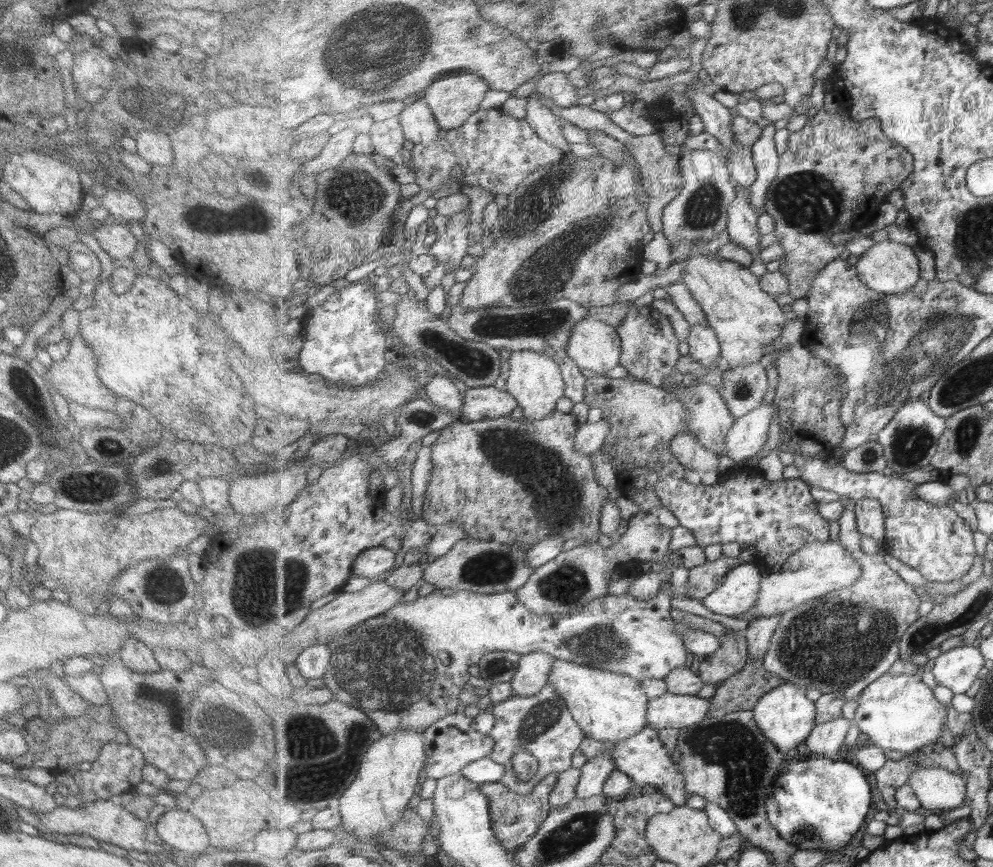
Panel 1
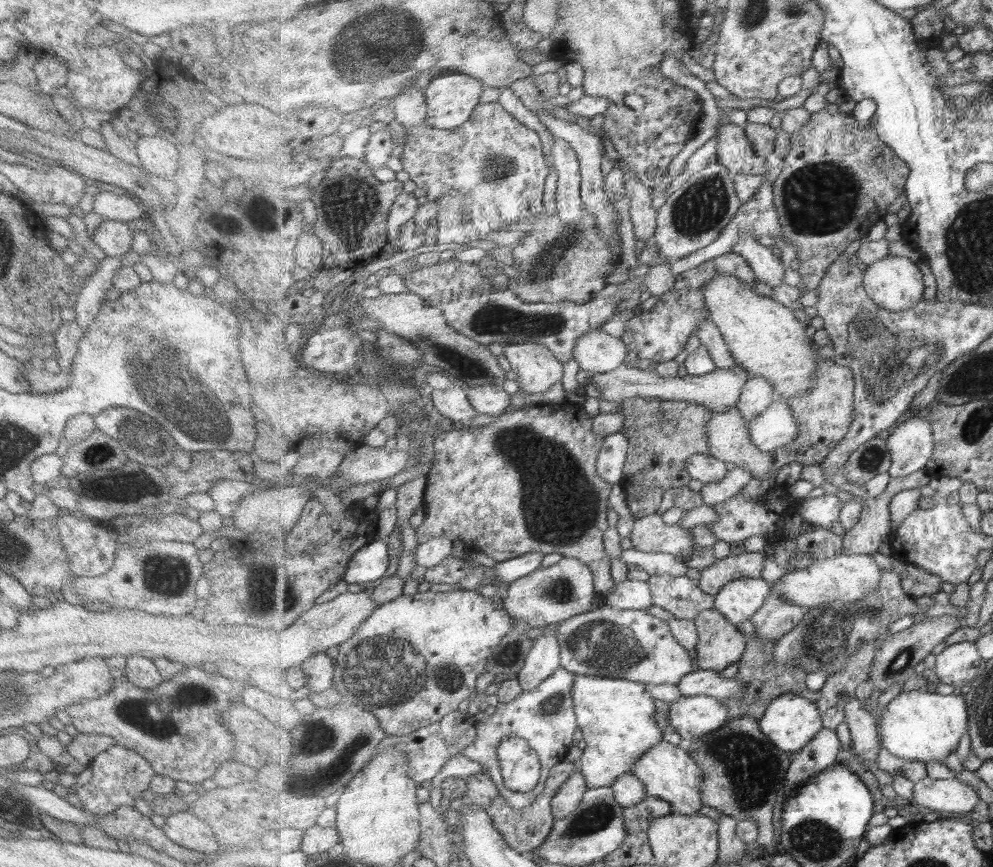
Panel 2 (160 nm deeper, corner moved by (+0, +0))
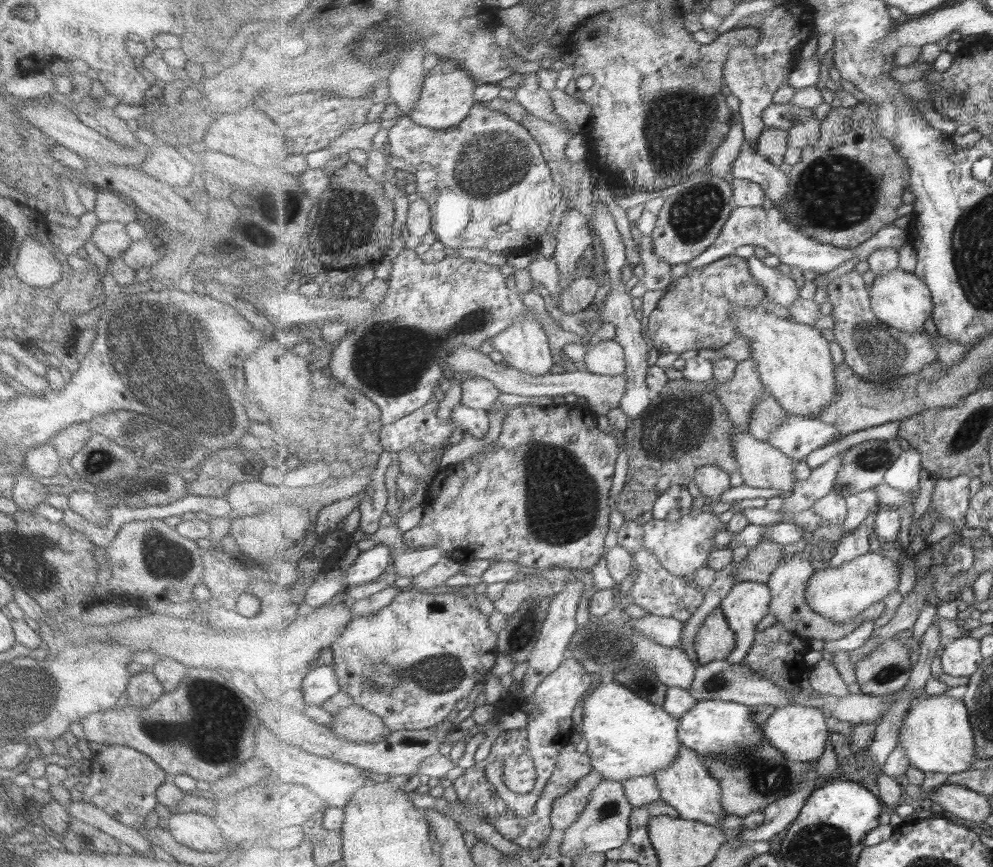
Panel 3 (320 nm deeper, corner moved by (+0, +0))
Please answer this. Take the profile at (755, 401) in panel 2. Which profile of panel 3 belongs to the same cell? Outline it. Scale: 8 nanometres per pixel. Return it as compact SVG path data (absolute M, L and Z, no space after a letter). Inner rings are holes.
M769 392L758 400L749 423L750 433L757 438L766 442L770 434L777 430L779 424L784 422L788 417L788 412L783 405Z

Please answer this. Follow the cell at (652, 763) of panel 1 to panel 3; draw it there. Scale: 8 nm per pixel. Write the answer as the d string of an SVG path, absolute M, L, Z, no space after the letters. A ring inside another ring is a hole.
M684 746L675 762L663 772L658 772L655 778L662 792L662 800L673 805L679 811L680 818L721 827L721 822L728 815L722 803L722 786L698 752Z

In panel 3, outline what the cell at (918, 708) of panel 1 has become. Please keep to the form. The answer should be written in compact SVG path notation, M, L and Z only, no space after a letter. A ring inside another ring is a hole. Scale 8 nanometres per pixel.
M946 695L929 696L909 707L900 735L901 743L910 758L910 764L923 772L944 772L954 775L971 770L976 756L976 736L972 727L970 710L961 699Z

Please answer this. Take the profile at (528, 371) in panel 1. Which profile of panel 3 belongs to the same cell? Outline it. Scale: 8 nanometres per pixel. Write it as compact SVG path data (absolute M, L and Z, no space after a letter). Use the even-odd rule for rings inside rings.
M517 319L491 339L492 347L502 354L508 366L525 374L549 374L555 366L553 350L541 323L535 319Z

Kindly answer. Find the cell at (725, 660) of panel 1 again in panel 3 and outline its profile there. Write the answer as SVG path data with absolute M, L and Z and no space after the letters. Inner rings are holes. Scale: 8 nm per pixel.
M721 608L711 612L696 636L695 651L701 665L725 660L736 649L737 635Z

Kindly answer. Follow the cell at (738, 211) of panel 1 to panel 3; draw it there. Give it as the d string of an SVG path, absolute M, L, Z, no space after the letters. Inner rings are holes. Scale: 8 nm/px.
M751 255L748 265L755 278L767 289L768 297L789 310L799 297L797 282L788 275L781 275L773 266L766 266L763 259Z

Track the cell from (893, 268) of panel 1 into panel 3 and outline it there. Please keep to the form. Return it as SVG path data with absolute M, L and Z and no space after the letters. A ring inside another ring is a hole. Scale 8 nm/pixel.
M897 269L887 274L876 275L869 292L876 316L891 328L899 328L911 334L923 328L927 320L934 318L935 302L932 292L928 284L913 272Z

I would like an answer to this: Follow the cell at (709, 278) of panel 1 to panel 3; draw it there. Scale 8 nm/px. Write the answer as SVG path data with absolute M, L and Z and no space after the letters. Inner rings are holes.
M760 306L756 308L740 308L730 318L739 329L740 336L750 339L750 358L757 359L759 370L767 388L788 412L789 415L811 417L820 414L838 395L836 364L829 348L829 340L823 338L821 329L799 323L795 320L775 316Z

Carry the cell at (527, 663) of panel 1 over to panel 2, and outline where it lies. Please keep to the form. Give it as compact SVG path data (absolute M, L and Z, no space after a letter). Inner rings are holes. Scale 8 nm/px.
M557 624L547 627L526 656L525 664L517 674L522 691L535 690L561 667L562 648L556 629Z

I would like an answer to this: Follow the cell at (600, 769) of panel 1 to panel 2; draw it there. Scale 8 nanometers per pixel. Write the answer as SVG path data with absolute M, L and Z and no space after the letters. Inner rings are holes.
M575 674L572 696L578 726L587 742L587 748L584 750L579 764L580 771L587 779L589 789L613 786L620 776L632 772L635 763L646 751L651 750L663 740L663 729L661 730L657 720L653 719L655 716L655 699L648 692L648 686L645 684L614 677Z

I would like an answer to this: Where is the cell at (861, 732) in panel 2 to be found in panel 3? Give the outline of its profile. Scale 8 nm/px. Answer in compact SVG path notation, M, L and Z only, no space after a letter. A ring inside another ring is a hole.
M822 658L817 661L812 669L813 674L810 676L810 686L816 693L821 695L837 696L837 698L845 698L851 696L849 686L845 684L840 670L833 662ZM814 667L814 669L813 669Z

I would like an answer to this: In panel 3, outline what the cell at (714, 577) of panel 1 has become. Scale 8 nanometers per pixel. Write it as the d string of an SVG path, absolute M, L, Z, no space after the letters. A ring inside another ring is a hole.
M762 540L758 546L750 548L748 556L737 569L739 582L761 582L768 584L773 572L782 564L785 545Z

